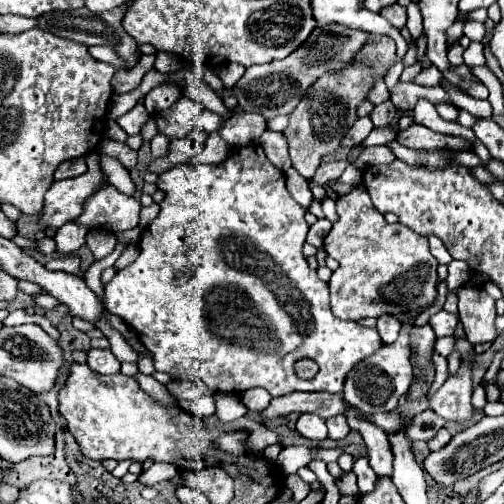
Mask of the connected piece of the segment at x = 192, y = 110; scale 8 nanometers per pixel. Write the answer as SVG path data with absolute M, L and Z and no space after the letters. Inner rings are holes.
M182 96L169 110L155 116L157 128L169 138L183 138L197 126L197 114L201 106L195 100Z

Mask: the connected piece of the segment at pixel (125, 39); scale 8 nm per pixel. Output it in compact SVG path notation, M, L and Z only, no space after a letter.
M119 6L115 10L101 12L101 14L93 14L89 8L79 8L79 10L69 10L69 12L49 12L49 14L43 14L39 18L39 28L53 32L61 38L75 40L75 42L85 44L85 46L111 44L117 48L121 58L125 58L125 62L129 62L129 68L133 68L137 64L137 44L133 42L133 38L129 38L129 34L125 32L125 28L121 24L125 12L127 12L127 6Z

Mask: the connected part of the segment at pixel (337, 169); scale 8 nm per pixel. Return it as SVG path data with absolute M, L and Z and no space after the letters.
M325 160L325 162L321 162L321 166L317 168L317 172L311 180L319 186L327 186L329 182L333 182L335 178L339 178L343 174L345 166L347 166L347 162L335 162L335 160L329 162L329 160Z

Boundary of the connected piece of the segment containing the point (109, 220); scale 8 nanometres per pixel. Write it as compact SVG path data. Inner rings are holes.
M105 184L93 196L87 198L83 214L75 220L91 230L101 228L109 232L125 232L139 222L141 204L133 196L121 194L113 184Z

